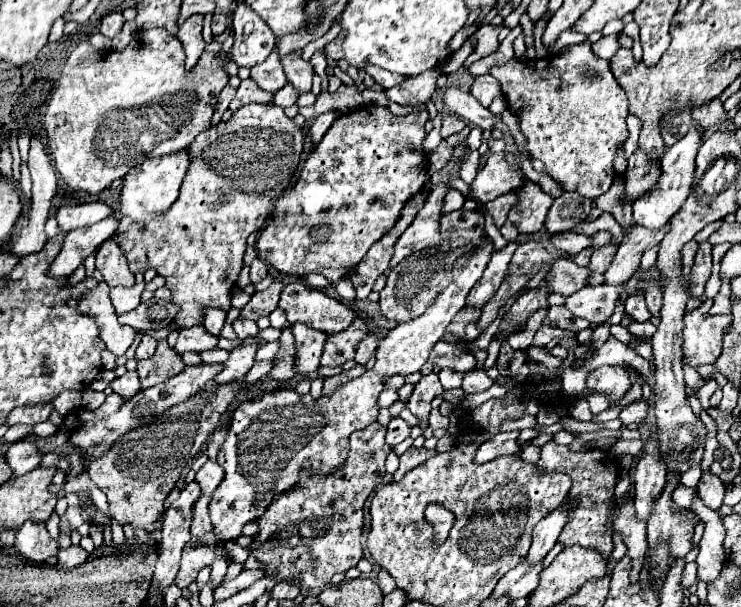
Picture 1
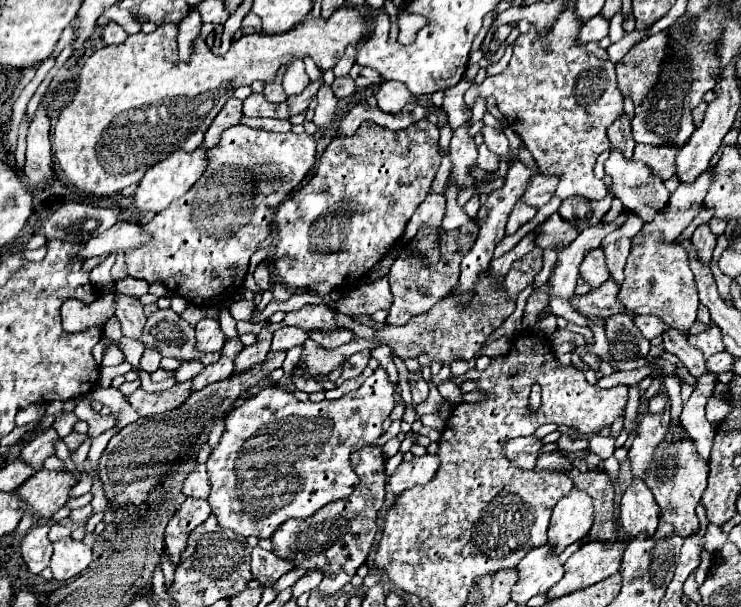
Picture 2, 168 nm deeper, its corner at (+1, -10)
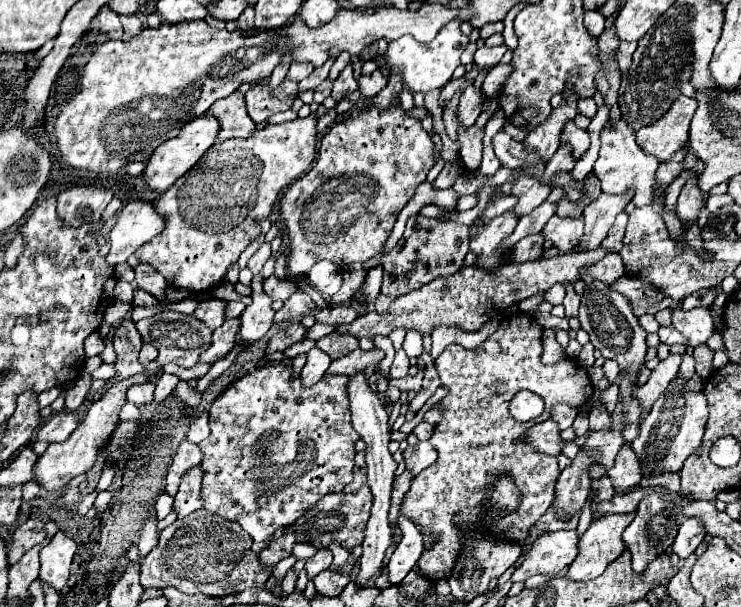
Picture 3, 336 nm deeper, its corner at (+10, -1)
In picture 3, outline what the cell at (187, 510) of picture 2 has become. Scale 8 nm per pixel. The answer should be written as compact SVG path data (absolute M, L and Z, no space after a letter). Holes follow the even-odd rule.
M196 467L194 471L188 471L182 477L180 489L174 497L174 511L176 511L176 519L186 517L188 513L196 511L202 507L200 501L200 481L202 481L202 469Z

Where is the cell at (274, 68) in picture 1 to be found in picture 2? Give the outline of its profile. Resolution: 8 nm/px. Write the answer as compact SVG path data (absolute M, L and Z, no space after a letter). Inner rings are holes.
M279 70L279 72L277 72L277 80L271 82L271 84L265 84L263 96L265 96L269 102L285 102L285 100L287 100L287 94L283 92L281 80L283 80L283 72Z

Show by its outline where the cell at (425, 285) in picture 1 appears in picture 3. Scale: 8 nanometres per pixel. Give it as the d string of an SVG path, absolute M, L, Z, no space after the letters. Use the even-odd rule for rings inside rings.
M420 214L409 217L404 235L396 243L396 247L392 251L388 251L382 259L384 283L382 283L380 295L374 303L376 311L384 313L396 297L410 293L410 291L422 287L424 283L430 283L436 277L447 277L454 271L458 271L456 265L460 265L464 261L464 255L469 252L469 243L470 230L464 224L441 218L428 218Z

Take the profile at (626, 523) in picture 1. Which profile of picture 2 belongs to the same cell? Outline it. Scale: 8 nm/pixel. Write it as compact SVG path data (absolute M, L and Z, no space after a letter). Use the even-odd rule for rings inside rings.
M631 480L619 506L619 522L627 536L637 536L639 532L655 532L659 524L659 506L651 496L651 490L641 480Z

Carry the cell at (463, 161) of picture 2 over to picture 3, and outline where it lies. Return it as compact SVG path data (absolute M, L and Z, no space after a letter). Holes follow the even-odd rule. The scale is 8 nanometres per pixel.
M468 85L458 101L458 123L466 129L466 127L472 127L476 123L476 117L480 115L480 105L484 101L484 95L482 91L474 91L472 85Z

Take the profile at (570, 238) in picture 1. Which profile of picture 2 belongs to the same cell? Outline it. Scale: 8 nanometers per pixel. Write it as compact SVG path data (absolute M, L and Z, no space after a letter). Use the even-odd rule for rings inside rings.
M591 250L583 264L581 264L581 278L591 286L591 288L599 288L599 284L607 282L611 278L611 272L607 272L607 262L603 256L603 250Z

